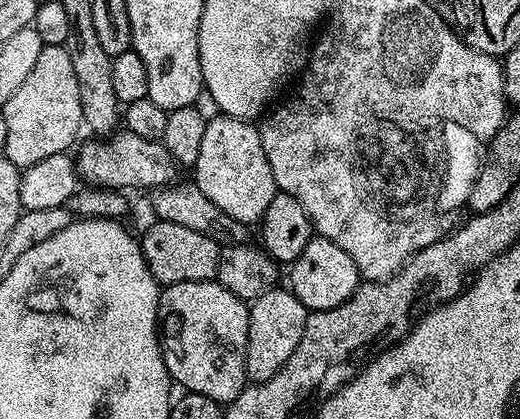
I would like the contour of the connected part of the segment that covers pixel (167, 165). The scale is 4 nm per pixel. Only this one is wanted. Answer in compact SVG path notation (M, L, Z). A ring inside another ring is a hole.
M126 128L112 133L106 140L91 140L78 147L75 168L84 183L95 188L122 191L123 186L136 186L139 190L154 192L161 186L170 186L176 181L177 163L169 156L162 141L145 140L133 136Z

